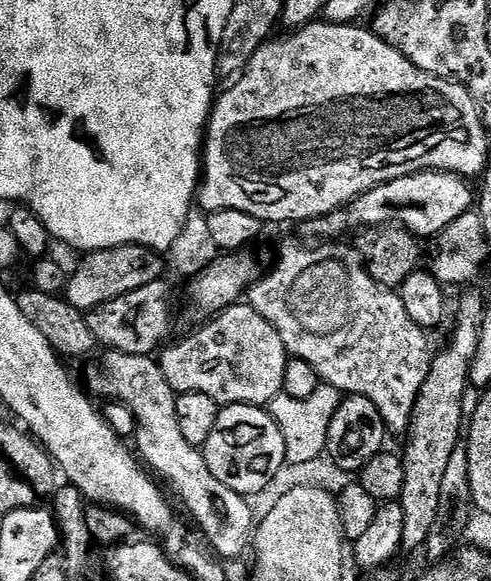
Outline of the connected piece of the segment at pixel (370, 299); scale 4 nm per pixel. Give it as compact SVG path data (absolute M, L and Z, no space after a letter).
M324 240L319 244L304 244L308 246L282 247L280 255L276 258L276 267L269 274L268 271L261 273L260 278L250 287L246 298L259 314L266 316L266 320L270 320L270 324L274 324L274 328L278 328L278 336L282 336L282 344L292 358L301 358L303 362L310 364L310 368L314 368L314 372L318 372L323 385L332 386L345 395L361 394L374 400L374 408L378 408L378 412L382 412L382 420L389 431L393 435L404 436L407 435L408 426L412 422L412 413L414 412L414 404L418 400L418 392L430 372L434 350L433 347L428 347L429 335L426 331L418 324L414 324L414 320L410 320L410 315L406 312L406 304L400 299L399 293L395 289L376 282L364 264L361 251L359 249L351 250L350 247L343 246L344 244L340 240Z

